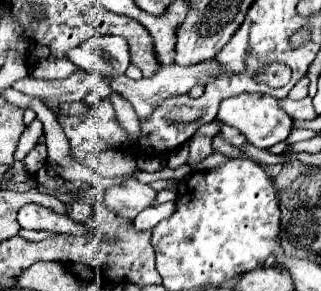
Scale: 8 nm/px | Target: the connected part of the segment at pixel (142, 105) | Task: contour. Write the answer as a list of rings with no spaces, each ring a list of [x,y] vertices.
[[[207,60],[207,62],[195,64],[195,66],[177,66],[177,64],[163,66],[163,64],[159,64],[159,72],[155,72],[155,76],[141,78],[141,80],[131,80],[127,74],[123,74],[123,76],[113,76],[109,80],[109,84],[111,84],[113,92],[119,92],[121,96],[125,96],[133,104],[139,118],[145,118],[145,116],[149,116],[149,112],[153,112],[155,106],[159,106],[161,100],[165,100],[169,96],[175,96],[175,94],[187,94],[197,82],[209,84],[217,70],[219,70],[219,64],[215,60]]]

